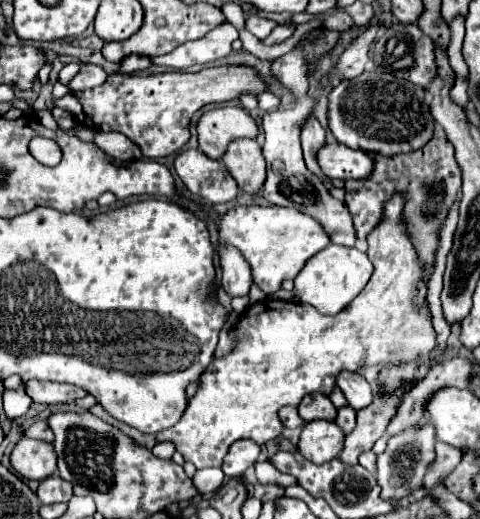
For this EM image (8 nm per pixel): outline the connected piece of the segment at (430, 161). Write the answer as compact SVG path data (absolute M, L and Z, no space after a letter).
M434 126L434 134L422 150L412 150L410 154L396 154L396 156L382 156L374 154L374 170L370 178L362 180L346 180L346 206L350 214L354 216L354 228L358 240L366 240L368 232L378 224L382 214L382 204L394 194L404 192L408 194L406 202L406 216L408 216L408 234L418 250L420 260L426 264L426 268L434 264L434 252L436 252L436 230L446 220L448 208L452 206L458 190L462 186L462 170L454 158L454 148L450 146L442 126Z

